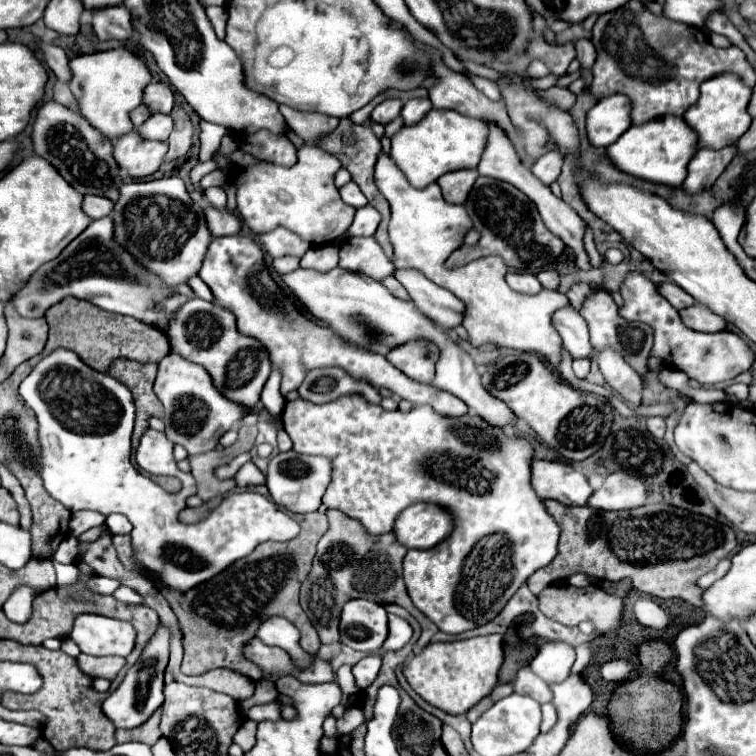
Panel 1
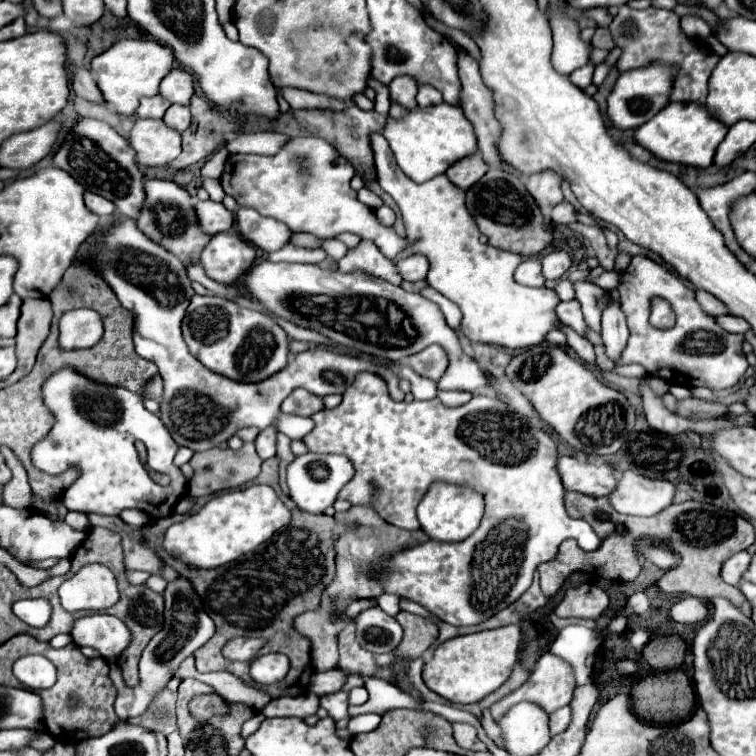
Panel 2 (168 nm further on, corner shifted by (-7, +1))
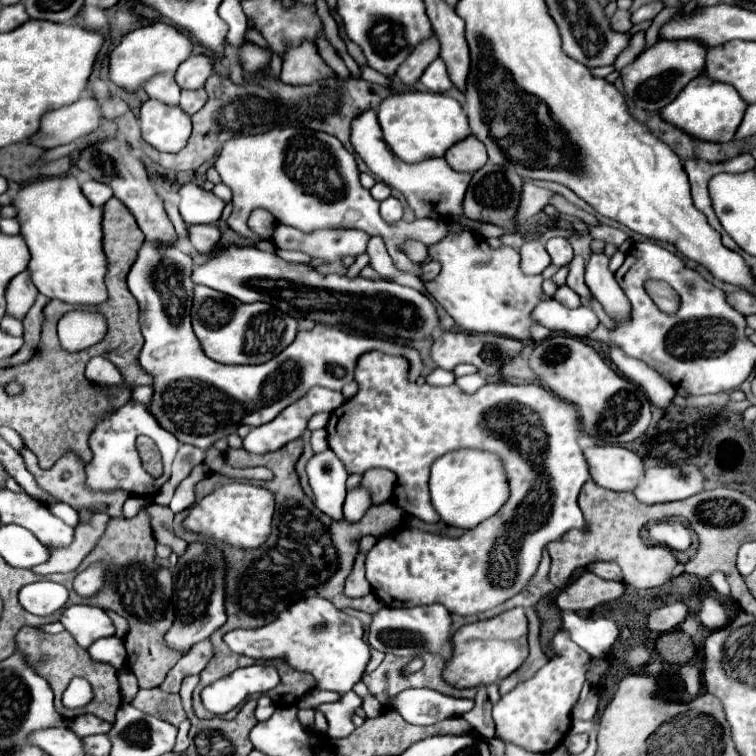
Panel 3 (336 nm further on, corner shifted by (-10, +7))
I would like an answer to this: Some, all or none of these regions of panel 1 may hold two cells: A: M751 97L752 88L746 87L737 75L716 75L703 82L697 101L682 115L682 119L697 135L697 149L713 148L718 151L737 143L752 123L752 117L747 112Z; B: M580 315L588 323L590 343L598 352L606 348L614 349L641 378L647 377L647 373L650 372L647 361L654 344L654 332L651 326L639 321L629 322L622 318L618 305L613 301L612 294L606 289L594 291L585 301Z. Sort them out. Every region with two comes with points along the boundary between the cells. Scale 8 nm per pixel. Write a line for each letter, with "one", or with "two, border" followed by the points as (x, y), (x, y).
A: one
B: one

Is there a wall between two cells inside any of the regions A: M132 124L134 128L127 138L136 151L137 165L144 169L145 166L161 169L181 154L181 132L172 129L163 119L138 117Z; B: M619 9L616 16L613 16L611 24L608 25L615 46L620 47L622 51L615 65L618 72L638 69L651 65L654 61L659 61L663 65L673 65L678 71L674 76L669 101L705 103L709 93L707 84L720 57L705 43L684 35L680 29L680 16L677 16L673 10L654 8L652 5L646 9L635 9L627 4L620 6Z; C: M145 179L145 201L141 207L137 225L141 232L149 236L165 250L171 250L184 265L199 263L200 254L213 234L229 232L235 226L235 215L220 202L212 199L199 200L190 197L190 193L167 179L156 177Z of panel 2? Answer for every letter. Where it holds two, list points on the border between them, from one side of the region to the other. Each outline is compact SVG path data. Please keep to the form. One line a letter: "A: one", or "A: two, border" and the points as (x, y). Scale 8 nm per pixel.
A: one
B: one
C: two, border (192, 199), (192, 208), (195, 211), (198, 226), (210, 237)

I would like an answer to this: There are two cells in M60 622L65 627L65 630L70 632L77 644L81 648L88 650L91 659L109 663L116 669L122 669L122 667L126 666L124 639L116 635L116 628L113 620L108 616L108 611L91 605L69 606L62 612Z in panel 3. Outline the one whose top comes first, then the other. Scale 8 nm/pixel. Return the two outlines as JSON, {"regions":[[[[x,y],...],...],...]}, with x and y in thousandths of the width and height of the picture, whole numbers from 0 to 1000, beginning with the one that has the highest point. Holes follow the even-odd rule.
{"regions":[[[[120,800],[91,802],[82,810],[79,823],[111,858],[131,844],[153,840],[153,831],[143,808]]],[[[156,840],[131,844],[131,847],[124,848],[115,860],[120,872],[144,877],[153,885],[161,885],[161,882],[167,881],[164,845],[156,843]]]]}

